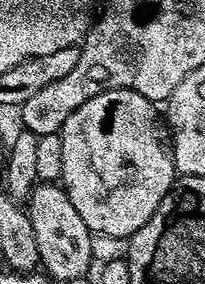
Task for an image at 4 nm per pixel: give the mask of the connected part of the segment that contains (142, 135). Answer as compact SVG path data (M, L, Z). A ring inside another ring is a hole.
M108 90L104 94L96 94L96 98L88 98L88 102L84 102L84 106L80 106L68 122L64 122L60 133L64 158L60 183L66 189L68 198L72 198L72 206L76 206L91 234L134 236L136 230L140 230L140 226L156 214L156 206L164 202L174 185L176 173L172 137L159 109L157 112L154 108L157 108L155 101L132 90Z

